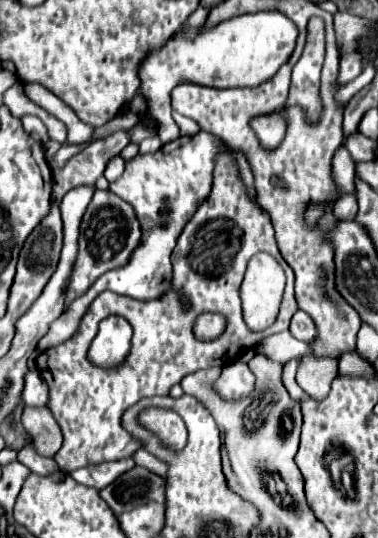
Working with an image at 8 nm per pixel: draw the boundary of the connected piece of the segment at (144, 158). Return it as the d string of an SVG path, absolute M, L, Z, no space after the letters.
M197 132L195 136L181 136L165 144L159 152L137 154L133 160L125 164L125 172L121 174L121 178L109 184L109 190L117 194L119 198L123 198L125 202L129 202L133 210L137 212L137 218L141 222L141 232L143 232L141 242L131 254L127 266L121 266L103 274L83 296L75 298L75 302L67 306L61 318L57 318L51 324L49 332L39 340L37 344L39 352L65 342L65 338L69 338L77 330L91 300L95 300L95 296L101 294L103 290L111 290L115 294L125 294L125 296L139 298L139 300L153 300L167 292L167 286L171 286L171 260L169 260L171 250L175 248L183 226L191 220L199 204L209 196L215 154L231 151L239 168L239 175L247 186L249 197L256 202L253 173L247 157L239 150L220 145L226 144L217 136L209 132Z

